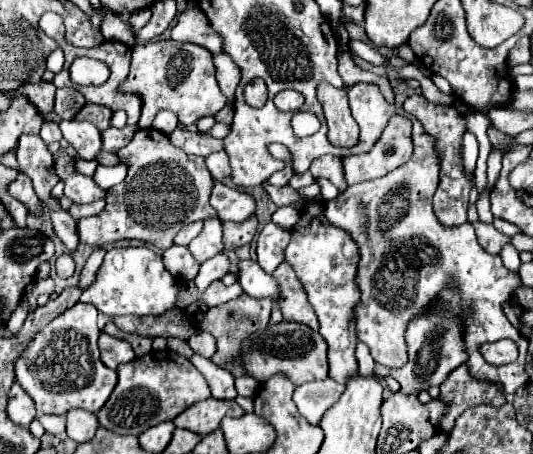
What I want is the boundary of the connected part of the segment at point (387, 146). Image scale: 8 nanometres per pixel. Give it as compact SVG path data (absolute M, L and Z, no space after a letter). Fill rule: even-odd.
M392 116L386 130L374 148L366 154L342 158L346 170L346 182L358 184L400 168L412 156L412 122L406 116Z

